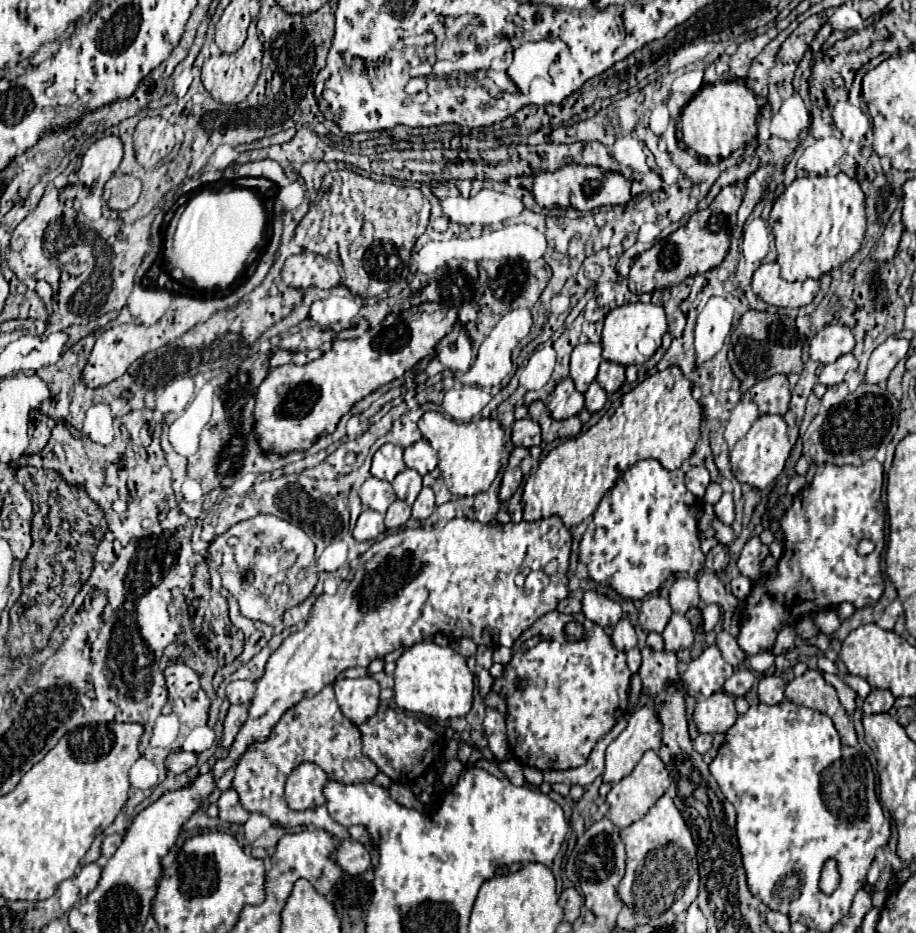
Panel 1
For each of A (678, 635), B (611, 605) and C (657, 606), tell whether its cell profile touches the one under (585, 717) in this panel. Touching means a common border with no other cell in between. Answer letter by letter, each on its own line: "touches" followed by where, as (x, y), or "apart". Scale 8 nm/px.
A: apart
B: touches (591, 620)
C: apart

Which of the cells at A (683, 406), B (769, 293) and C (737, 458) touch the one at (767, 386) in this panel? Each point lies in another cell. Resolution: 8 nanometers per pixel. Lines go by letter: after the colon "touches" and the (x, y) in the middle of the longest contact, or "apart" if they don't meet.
A: apart
B: apart
C: touches (772, 413)

